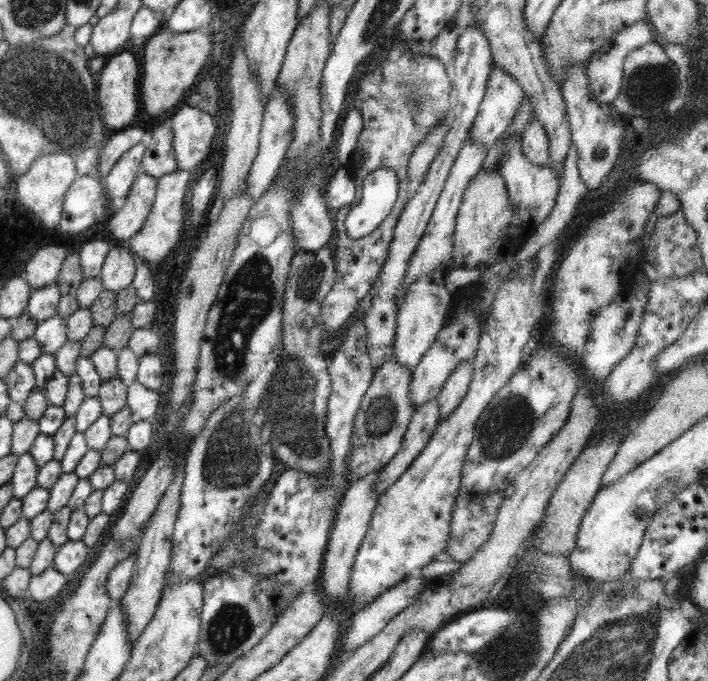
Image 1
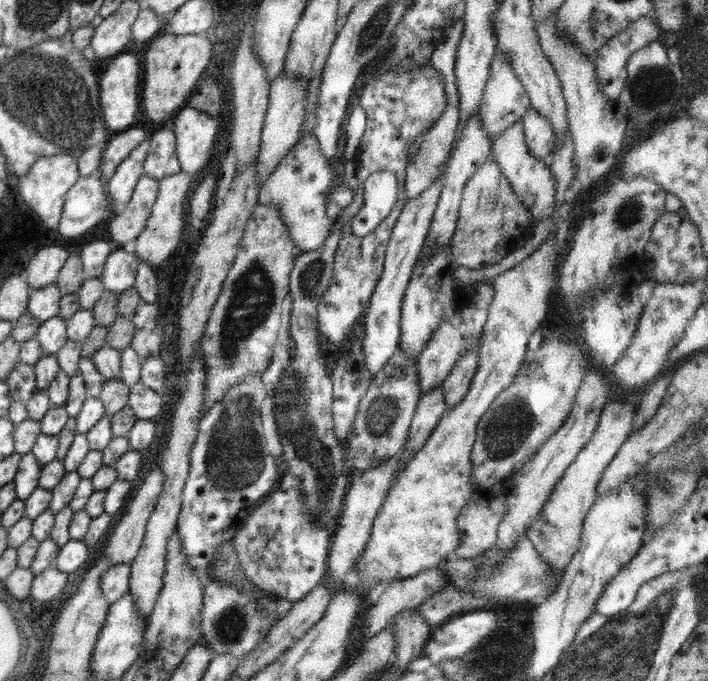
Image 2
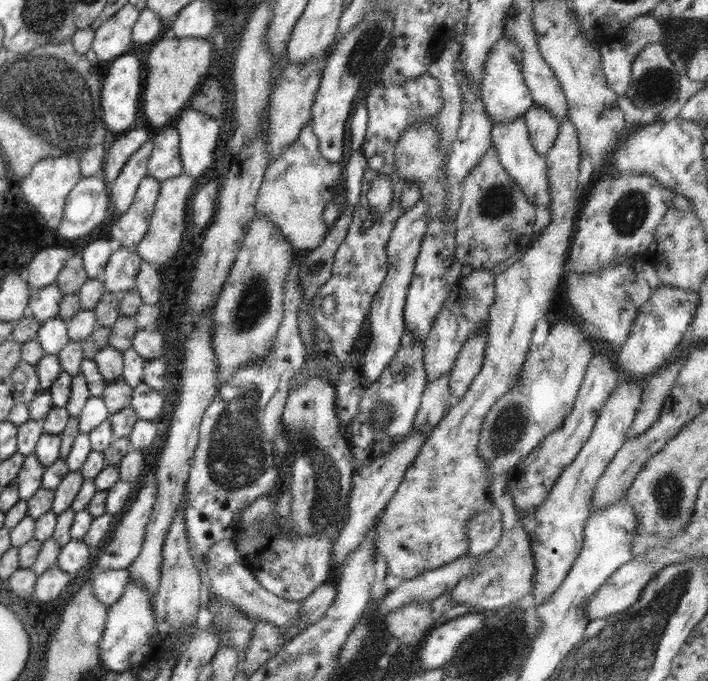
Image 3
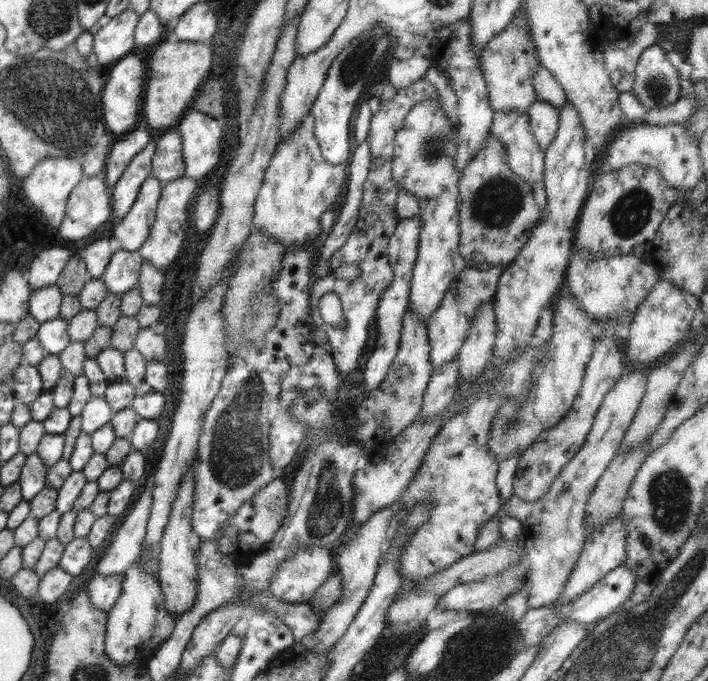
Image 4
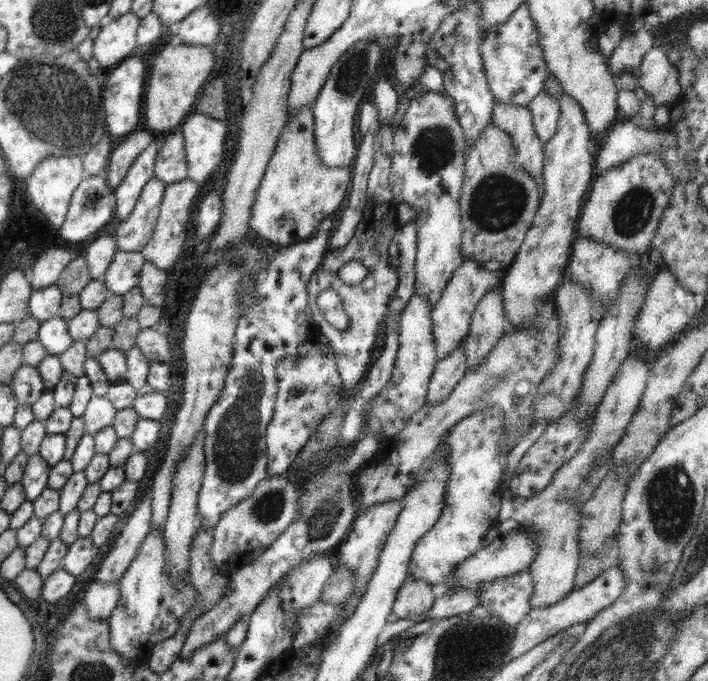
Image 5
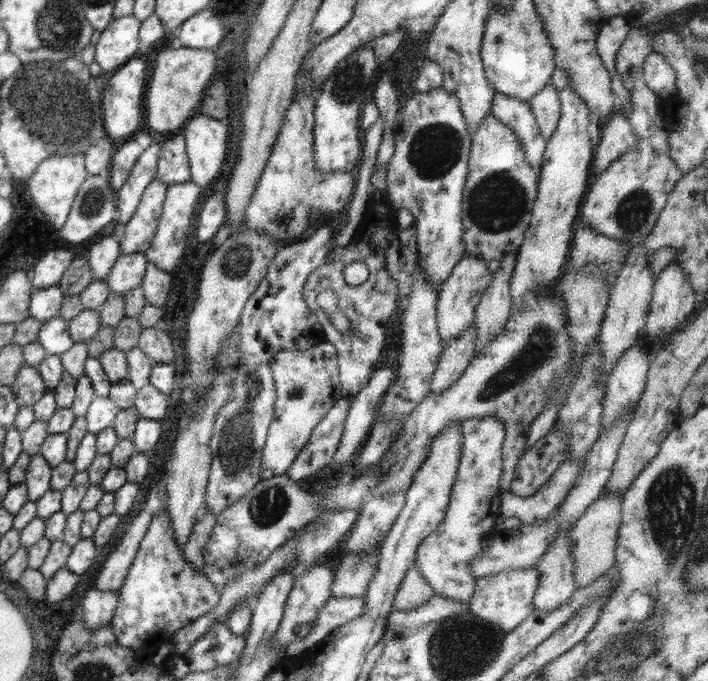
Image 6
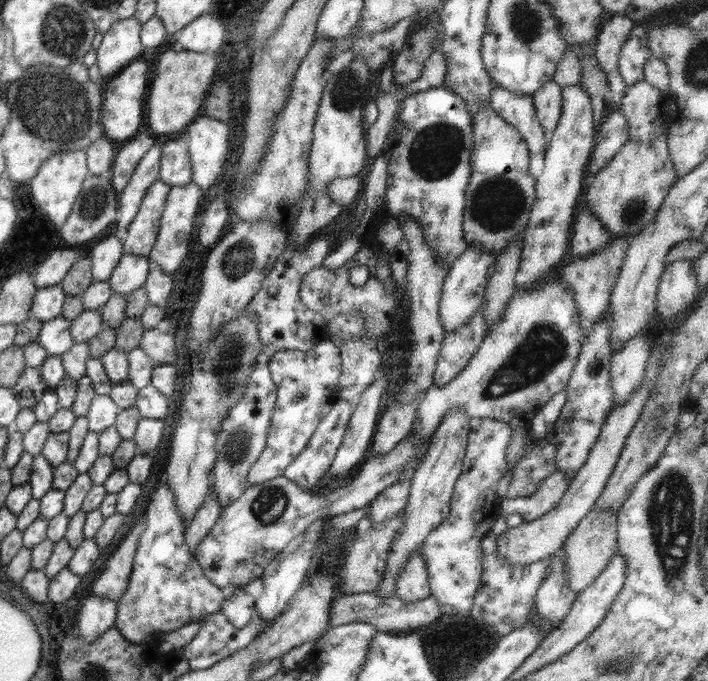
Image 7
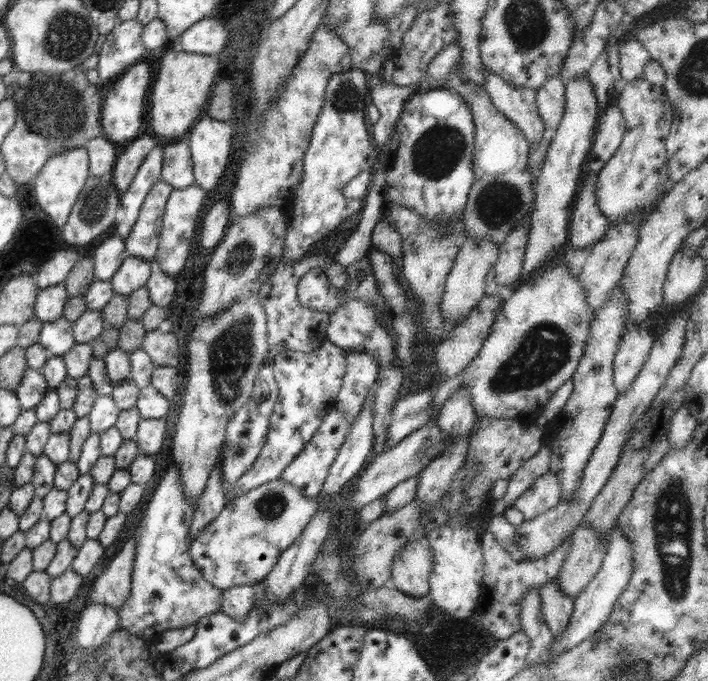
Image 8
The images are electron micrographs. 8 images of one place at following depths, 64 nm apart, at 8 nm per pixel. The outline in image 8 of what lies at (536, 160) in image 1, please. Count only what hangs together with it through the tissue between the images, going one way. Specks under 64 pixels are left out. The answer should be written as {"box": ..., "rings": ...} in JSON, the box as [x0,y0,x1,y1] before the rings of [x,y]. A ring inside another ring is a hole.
{"box":[536,76,565,141],"rings":[[[560,76],[551,77],[536,92],[538,114],[545,126],[546,138],[550,141],[562,120],[565,108],[565,83]]]}

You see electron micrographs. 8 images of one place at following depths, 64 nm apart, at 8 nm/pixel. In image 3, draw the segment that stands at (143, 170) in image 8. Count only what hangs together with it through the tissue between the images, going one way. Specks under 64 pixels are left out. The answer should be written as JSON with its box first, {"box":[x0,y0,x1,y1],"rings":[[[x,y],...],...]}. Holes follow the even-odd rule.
{"box":[109,140,154,214],"rings":[[[147,140],[120,170],[118,178],[109,185],[109,195],[115,213],[124,214],[134,200],[138,186],[148,176],[148,164],[154,144]]]}

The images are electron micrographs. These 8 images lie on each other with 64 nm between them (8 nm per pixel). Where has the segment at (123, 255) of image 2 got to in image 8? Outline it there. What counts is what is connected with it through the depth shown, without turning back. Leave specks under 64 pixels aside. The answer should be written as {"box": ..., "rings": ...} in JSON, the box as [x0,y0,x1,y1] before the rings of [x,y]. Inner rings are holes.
{"box":[109,255,151,295],"rings":[[[128,255],[109,281],[116,293],[129,295],[134,290],[145,287],[150,274],[151,268],[148,260]]]}

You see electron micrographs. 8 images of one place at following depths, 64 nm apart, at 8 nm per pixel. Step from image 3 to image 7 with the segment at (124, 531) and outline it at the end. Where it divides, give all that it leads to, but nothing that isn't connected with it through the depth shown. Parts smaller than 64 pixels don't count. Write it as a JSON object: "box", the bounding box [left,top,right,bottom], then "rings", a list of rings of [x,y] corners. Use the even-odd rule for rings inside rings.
{"box":[92,530,138,603],"rings":[[[134,530],[120,542],[118,550],[108,558],[104,572],[92,584],[92,594],[96,594],[102,600],[106,598],[106,600],[114,600],[116,603],[122,598],[124,590],[128,588],[137,545],[138,530]]]}

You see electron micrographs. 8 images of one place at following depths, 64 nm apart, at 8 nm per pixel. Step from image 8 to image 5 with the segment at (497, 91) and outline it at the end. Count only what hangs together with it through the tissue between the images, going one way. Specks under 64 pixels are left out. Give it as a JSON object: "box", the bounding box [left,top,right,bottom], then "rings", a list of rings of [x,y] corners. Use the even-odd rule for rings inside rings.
{"box":[492,101,545,178],"rings":[[[498,101],[494,103],[492,122],[508,132],[516,150],[516,167],[524,167],[532,178],[543,172],[545,144],[536,134],[532,113],[526,107]]]}

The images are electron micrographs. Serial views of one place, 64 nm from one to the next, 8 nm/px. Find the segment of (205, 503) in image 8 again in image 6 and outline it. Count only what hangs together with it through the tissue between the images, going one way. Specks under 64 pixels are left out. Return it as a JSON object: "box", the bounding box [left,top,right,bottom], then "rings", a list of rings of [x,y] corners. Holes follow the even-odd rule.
{"box":[183,508,217,574],"rings":[[[204,508],[203,516],[195,523],[196,528],[192,528],[190,538],[183,545],[186,561],[196,567],[196,571],[204,574],[203,549],[210,536],[210,529],[216,525],[217,516],[211,510]]]}

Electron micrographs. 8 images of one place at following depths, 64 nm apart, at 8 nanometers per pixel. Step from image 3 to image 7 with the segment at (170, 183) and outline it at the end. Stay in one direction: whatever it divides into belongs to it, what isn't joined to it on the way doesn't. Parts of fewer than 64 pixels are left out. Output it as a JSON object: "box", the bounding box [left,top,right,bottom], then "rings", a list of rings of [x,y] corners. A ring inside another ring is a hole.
{"box":[148,183,202,275],"rings":[[[194,183],[186,186],[172,186],[166,198],[164,212],[162,212],[156,242],[148,254],[150,261],[154,261],[166,274],[171,275],[182,266],[182,260],[188,254],[188,244],[194,238],[194,222],[200,210],[202,189]]]}

